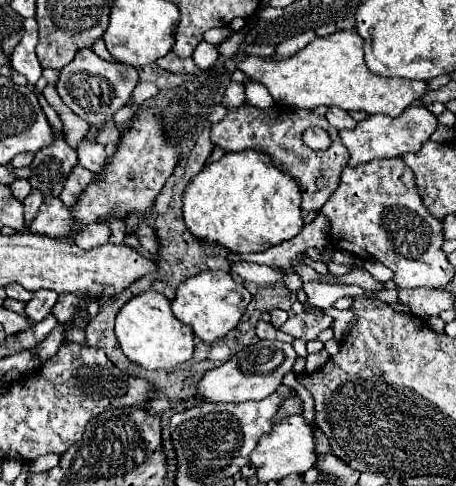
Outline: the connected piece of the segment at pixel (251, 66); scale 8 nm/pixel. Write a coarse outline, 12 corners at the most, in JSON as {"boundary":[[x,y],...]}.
{"boundary":[[357,32],[239,62],[289,108],[397,116],[427,82],[371,74]]}

